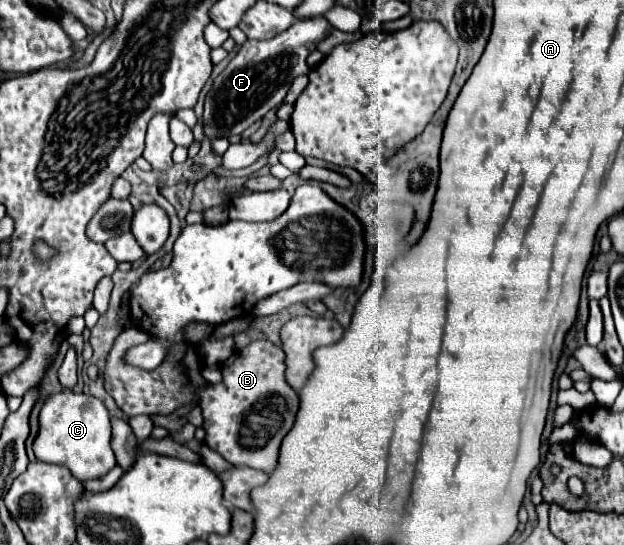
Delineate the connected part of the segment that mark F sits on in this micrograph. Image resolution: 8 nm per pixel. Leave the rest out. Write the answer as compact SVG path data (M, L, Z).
M297 19L287 31L267 41L245 41L239 53L229 61L229 65L215 77L213 87L205 97L203 111L203 135L207 139L241 135L249 125L259 121L269 109L275 109L283 103L283 97L289 91L289 85L295 77L309 73L305 63L307 55L317 49L317 43L323 41L333 27L323 19Z

